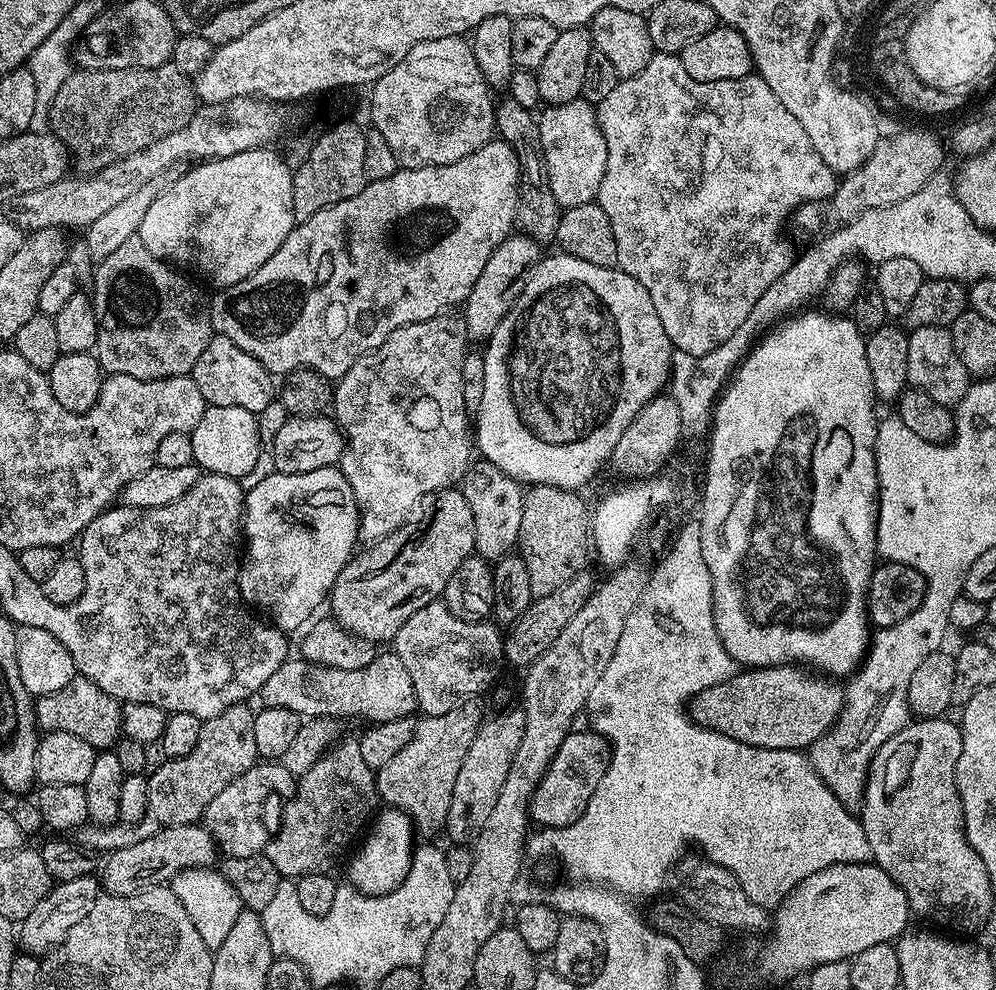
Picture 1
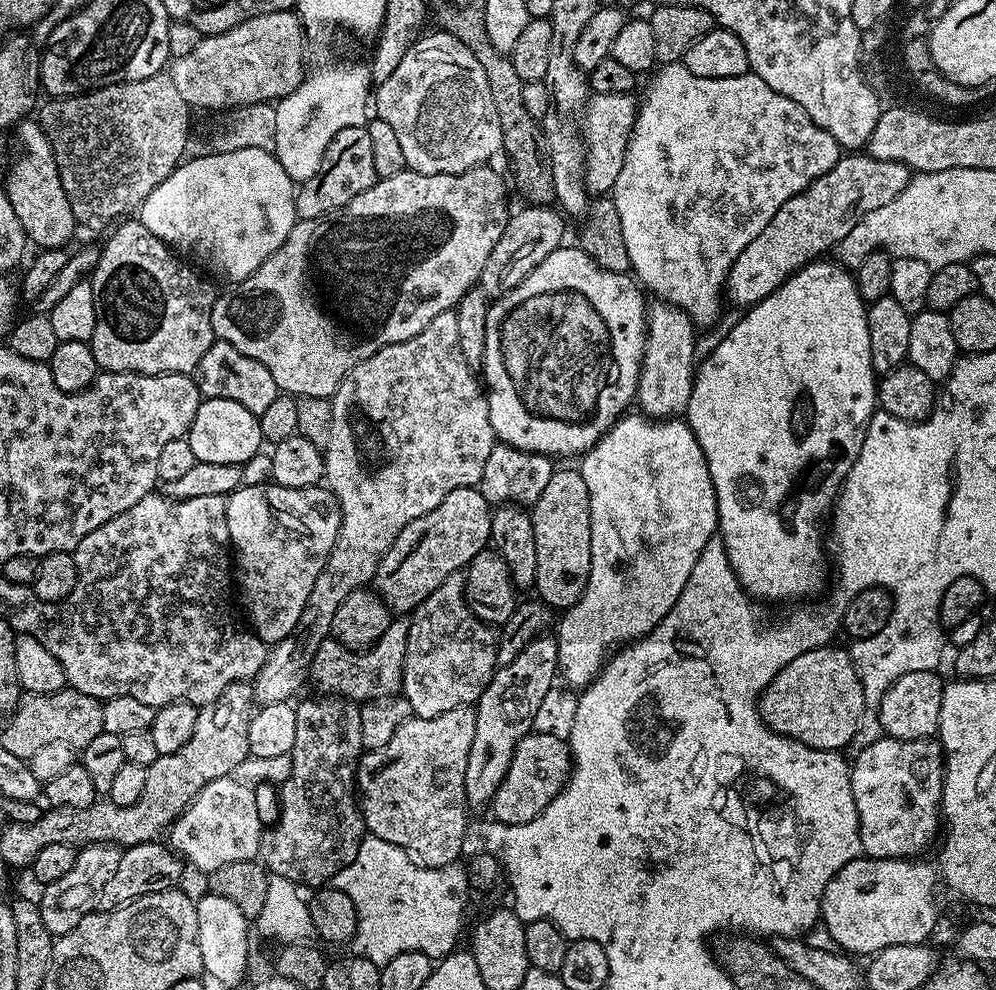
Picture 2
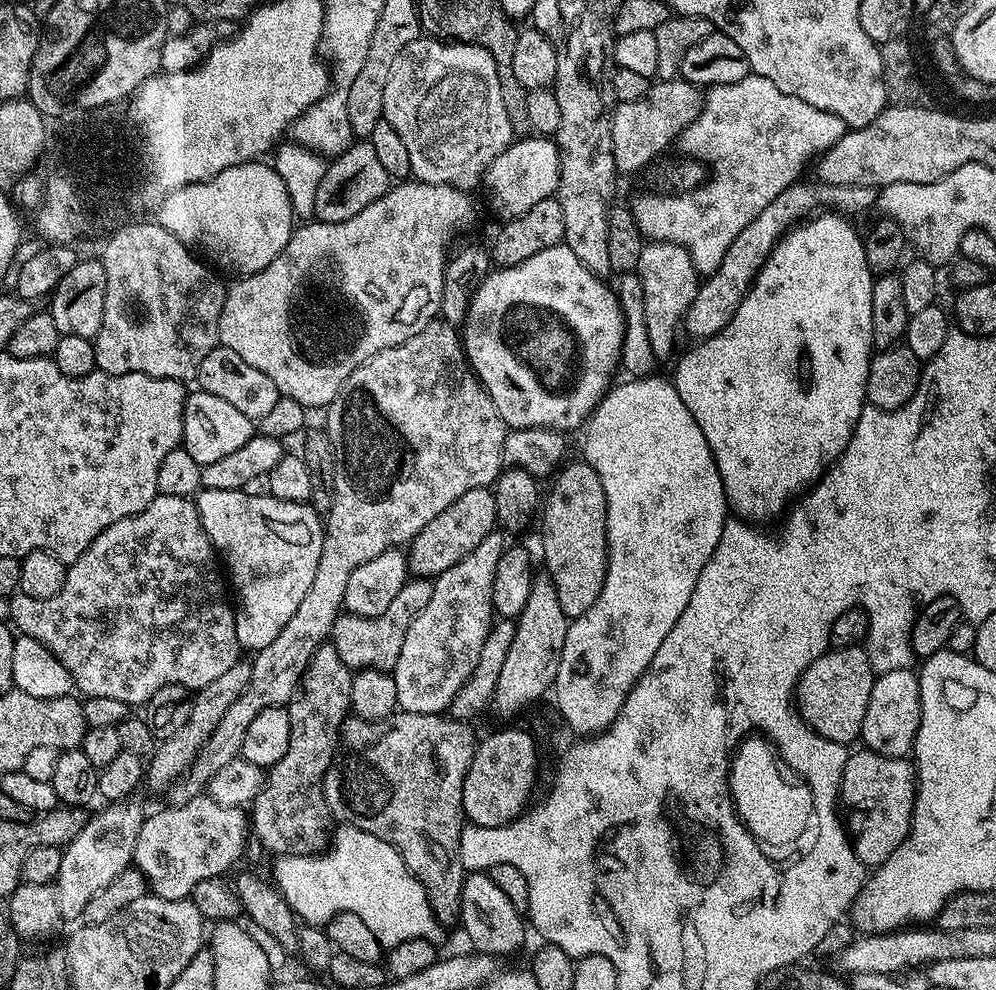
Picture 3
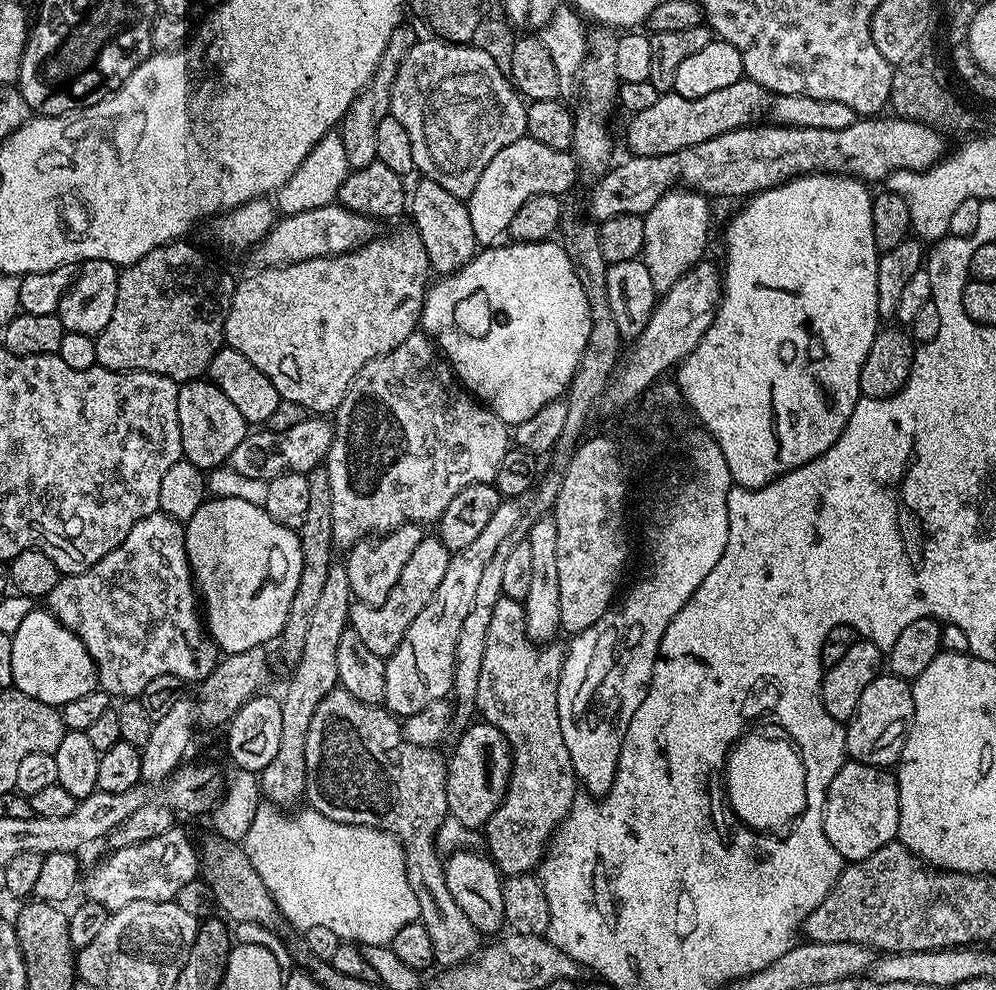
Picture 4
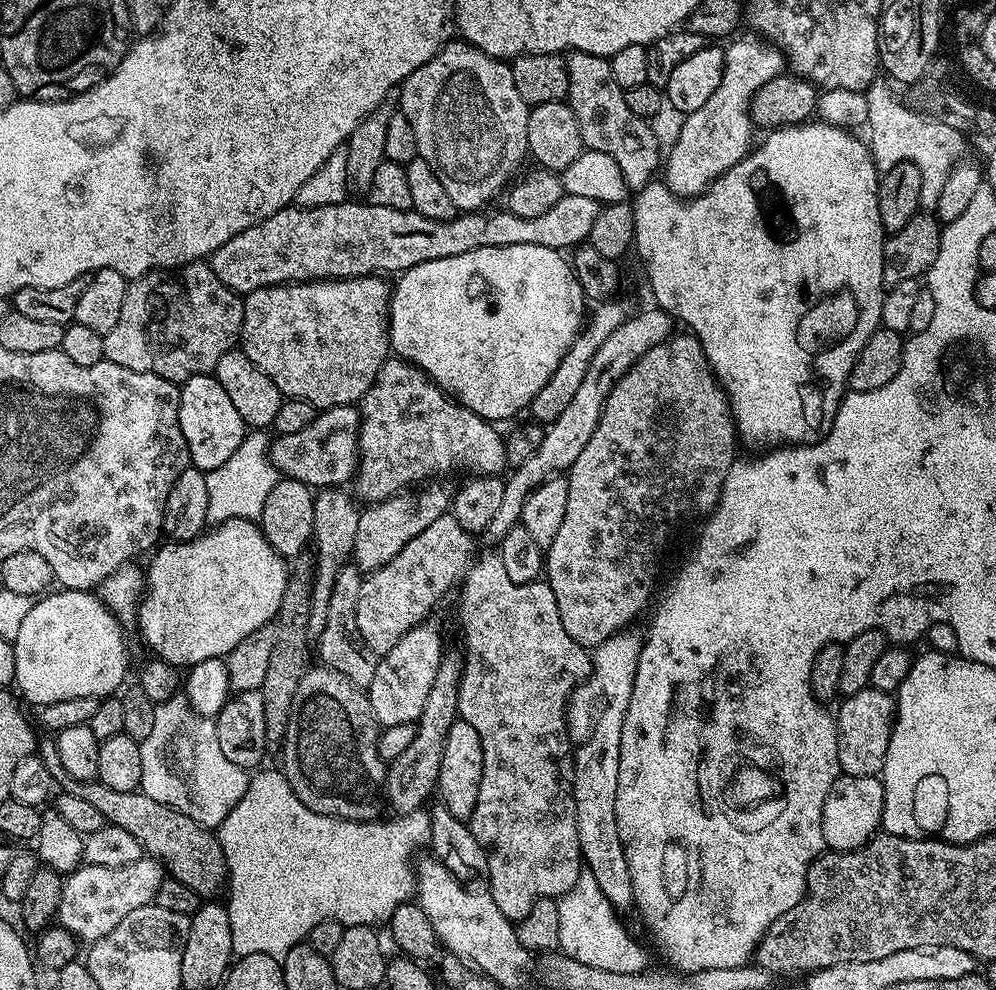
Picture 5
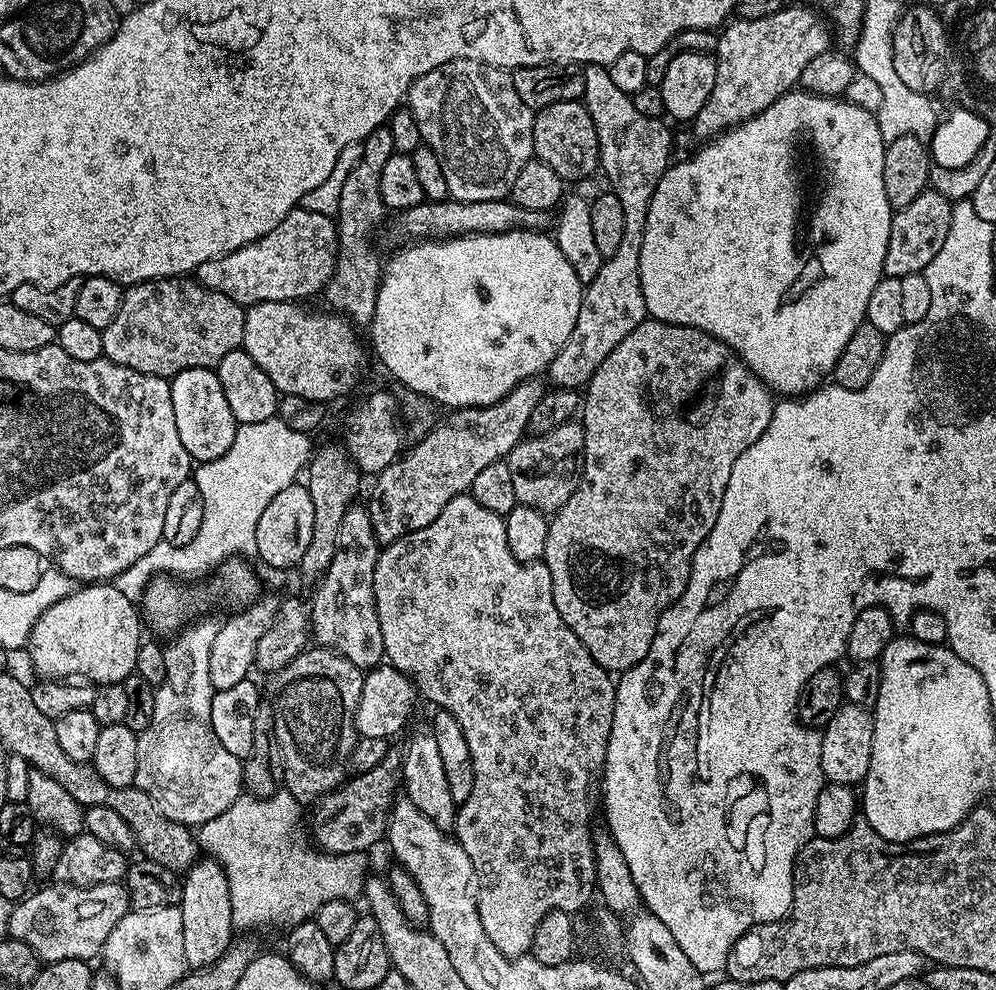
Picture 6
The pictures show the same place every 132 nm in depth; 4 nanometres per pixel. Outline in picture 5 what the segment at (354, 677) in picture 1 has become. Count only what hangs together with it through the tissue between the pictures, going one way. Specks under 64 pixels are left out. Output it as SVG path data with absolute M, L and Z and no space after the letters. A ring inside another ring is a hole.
M451 514L438 517L435 522L430 522L422 534L414 534L386 566L367 573L362 582L362 591L358 593L358 630L362 633L362 640L370 650L374 650L377 658L385 656L408 631L414 626L425 623L432 612L432 607L459 582L468 568L468 559L472 556L473 533L468 532Z

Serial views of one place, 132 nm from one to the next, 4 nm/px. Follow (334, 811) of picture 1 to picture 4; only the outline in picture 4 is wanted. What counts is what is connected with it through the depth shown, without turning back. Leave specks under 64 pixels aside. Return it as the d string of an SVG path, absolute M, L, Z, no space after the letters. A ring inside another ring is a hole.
M333 562L330 572L326 574L322 594L314 606L314 614L310 614L310 627L306 634L306 643L302 645L302 658L291 669L292 681L288 684L284 696L280 700L282 706L282 739L278 745L278 754L274 754L270 766L263 768L258 773L260 791L265 801L279 804L281 806L292 806L288 804L301 803L306 786L306 730L310 730L310 718L314 718L314 710L318 710L318 702L326 698L340 683L338 678L338 641L342 634L349 627L348 612L352 609L354 597L350 590L350 574L346 574L346 563Z

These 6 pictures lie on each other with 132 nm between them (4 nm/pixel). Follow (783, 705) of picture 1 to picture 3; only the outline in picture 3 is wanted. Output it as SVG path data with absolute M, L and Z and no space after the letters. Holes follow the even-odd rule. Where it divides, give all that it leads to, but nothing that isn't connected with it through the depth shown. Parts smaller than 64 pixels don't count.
M860 646L823 652L817 660L810 662L810 666L806 666L796 683L796 711L809 727L830 742L848 746L852 739L855 741L859 737L874 679L868 655Z

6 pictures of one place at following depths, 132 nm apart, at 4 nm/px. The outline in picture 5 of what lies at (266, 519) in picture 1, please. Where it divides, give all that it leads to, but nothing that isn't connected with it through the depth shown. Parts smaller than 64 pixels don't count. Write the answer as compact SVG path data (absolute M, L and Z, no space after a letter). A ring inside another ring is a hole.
M230 518L209 527L193 540L161 543L150 559L138 613L138 629L159 659L181 670L210 658L228 657L242 638L273 623L282 606L282 594L286 594L290 571L285 557L279 556L274 546L270 546L259 523L242 518Z

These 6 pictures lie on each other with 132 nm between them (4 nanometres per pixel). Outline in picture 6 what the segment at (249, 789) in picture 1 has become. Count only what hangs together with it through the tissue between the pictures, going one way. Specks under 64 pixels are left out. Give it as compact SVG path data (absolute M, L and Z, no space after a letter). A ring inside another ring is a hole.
M59 882L49 884L52 884L49 888L37 887L13 907L8 936L26 942L26 946L34 950L37 961L44 964L63 960L95 961L95 956L97 959L103 953L110 930L114 930L130 910L127 887L120 882L102 882L89 888Z

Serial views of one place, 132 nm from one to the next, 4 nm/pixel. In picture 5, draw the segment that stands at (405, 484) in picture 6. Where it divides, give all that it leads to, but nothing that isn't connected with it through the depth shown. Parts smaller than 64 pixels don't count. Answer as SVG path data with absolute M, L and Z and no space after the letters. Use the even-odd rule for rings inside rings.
M428 482L415 490L397 492L388 500L379 504L368 504L358 518L358 534L354 534L354 550L352 558L361 573L367 574L386 566L414 534L422 534L430 522L445 515L450 508L450 492L440 482Z

